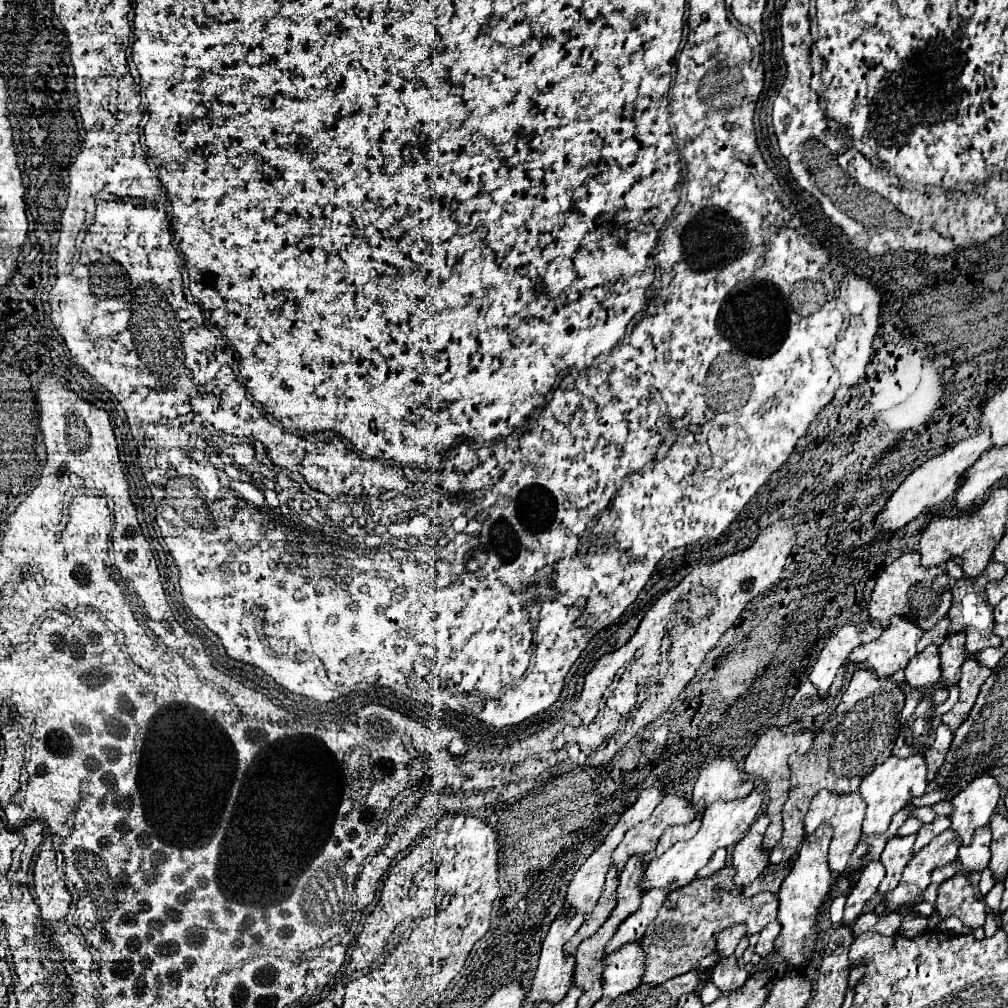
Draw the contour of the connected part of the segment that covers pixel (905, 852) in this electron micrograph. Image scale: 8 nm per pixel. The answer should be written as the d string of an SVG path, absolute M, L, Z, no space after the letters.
M895 836L887 842L885 850L881 852L881 862L887 870L887 876L883 878L883 884L879 884L879 894L885 894L887 890L893 890L899 880L901 880L901 872L905 868L905 864L911 860L911 848L913 848L913 842L915 842L915 836Z

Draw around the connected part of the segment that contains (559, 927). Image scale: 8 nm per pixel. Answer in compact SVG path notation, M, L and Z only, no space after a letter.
M575 916L571 922L565 922L563 918L561 920L553 920L553 924L549 928L549 934L547 934L547 938L543 942L543 948L541 948L541 958L539 958L537 972L533 976L533 984L527 990L527 1002L533 1002L533 1004L539 1004L539 1002L557 1004L567 994L567 990L571 988L575 960L573 960L571 954L569 956L563 954L563 944L579 930L579 926L583 924L583 920L585 920L585 916Z

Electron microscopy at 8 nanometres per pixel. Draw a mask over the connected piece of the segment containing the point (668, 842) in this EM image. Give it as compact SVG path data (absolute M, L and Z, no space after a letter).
M697 818L697 820L689 822L689 824L683 824L683 826L673 826L673 828L669 828L669 830L659 838L659 844L657 844L657 848L655 848L655 854L659 856L659 854L663 854L667 848L671 848L673 844L677 844L677 842L681 842L681 840L693 838L693 836L697 834L699 826L701 826L701 818Z

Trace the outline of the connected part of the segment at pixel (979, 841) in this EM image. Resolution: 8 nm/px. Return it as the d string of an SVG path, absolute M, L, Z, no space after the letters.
M987 826L979 828L973 836L973 842L969 846L959 848L959 862L963 864L967 874L981 872L989 864L989 844L991 844L991 832Z

